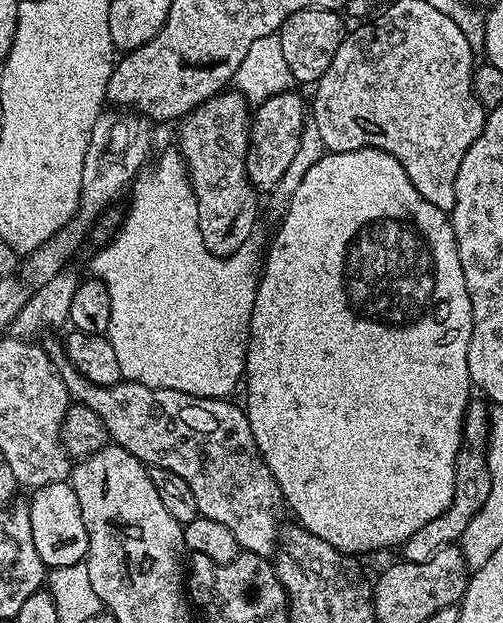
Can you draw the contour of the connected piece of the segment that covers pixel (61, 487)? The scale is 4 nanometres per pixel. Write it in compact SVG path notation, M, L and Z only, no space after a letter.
M61 480L33 489L31 496L34 497L28 500L28 507L32 540L47 569L83 563L88 552L88 530L84 526L84 514L80 514L80 498L76 498L76 490L69 482Z

